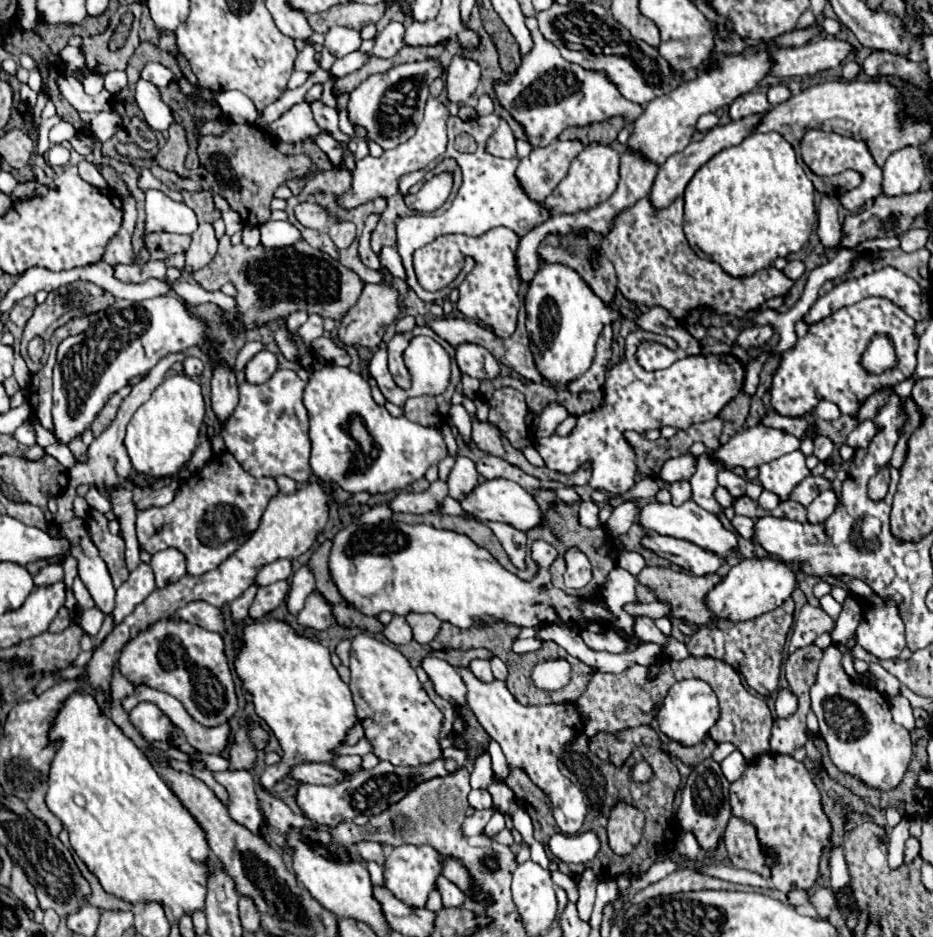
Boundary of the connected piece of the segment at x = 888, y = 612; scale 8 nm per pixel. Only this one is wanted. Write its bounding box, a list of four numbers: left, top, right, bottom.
[857,594,905,658]

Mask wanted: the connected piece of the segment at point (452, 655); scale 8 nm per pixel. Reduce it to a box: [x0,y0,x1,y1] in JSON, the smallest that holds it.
[433,648,493,668]

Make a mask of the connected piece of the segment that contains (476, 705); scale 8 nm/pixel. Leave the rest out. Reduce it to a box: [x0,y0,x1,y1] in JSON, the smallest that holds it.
[459,668,589,834]

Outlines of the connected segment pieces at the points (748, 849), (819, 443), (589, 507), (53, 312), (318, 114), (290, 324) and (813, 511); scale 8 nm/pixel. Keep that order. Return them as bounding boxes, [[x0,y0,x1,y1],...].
[[725,816,769,878],[813,434,835,460],[579,500,599,528],[20,292,63,368],[309,100,351,142],[287,312,308,336],[807,490,837,524]]

